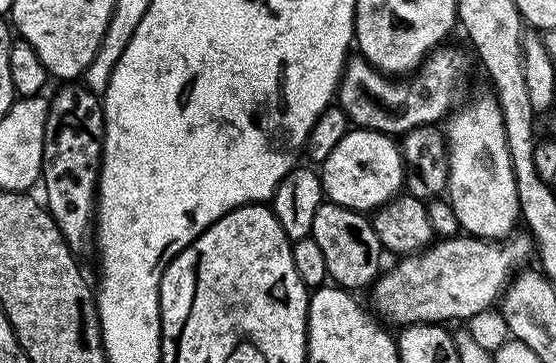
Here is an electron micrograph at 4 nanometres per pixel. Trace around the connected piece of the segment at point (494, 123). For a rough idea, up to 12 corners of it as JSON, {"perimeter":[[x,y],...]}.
{"perimeter":[[470,98],[443,127],[461,231],[500,241],[521,218],[501,107]]}

